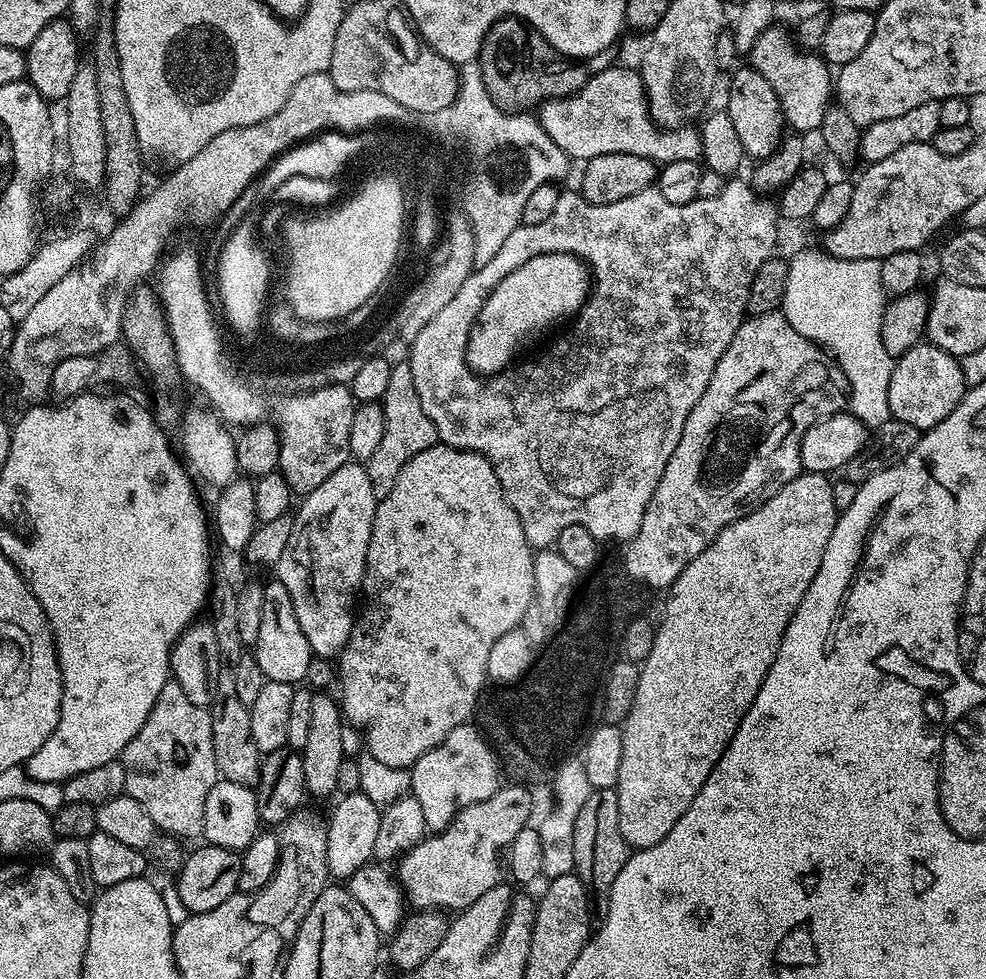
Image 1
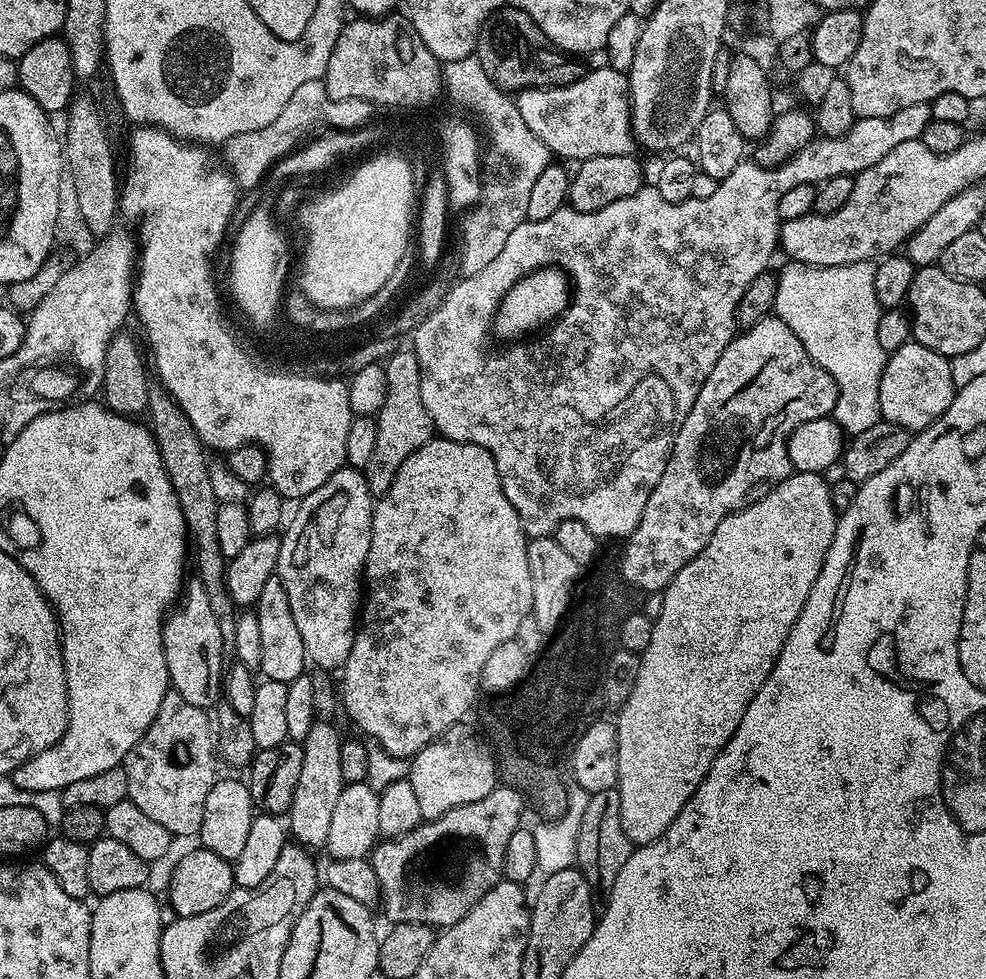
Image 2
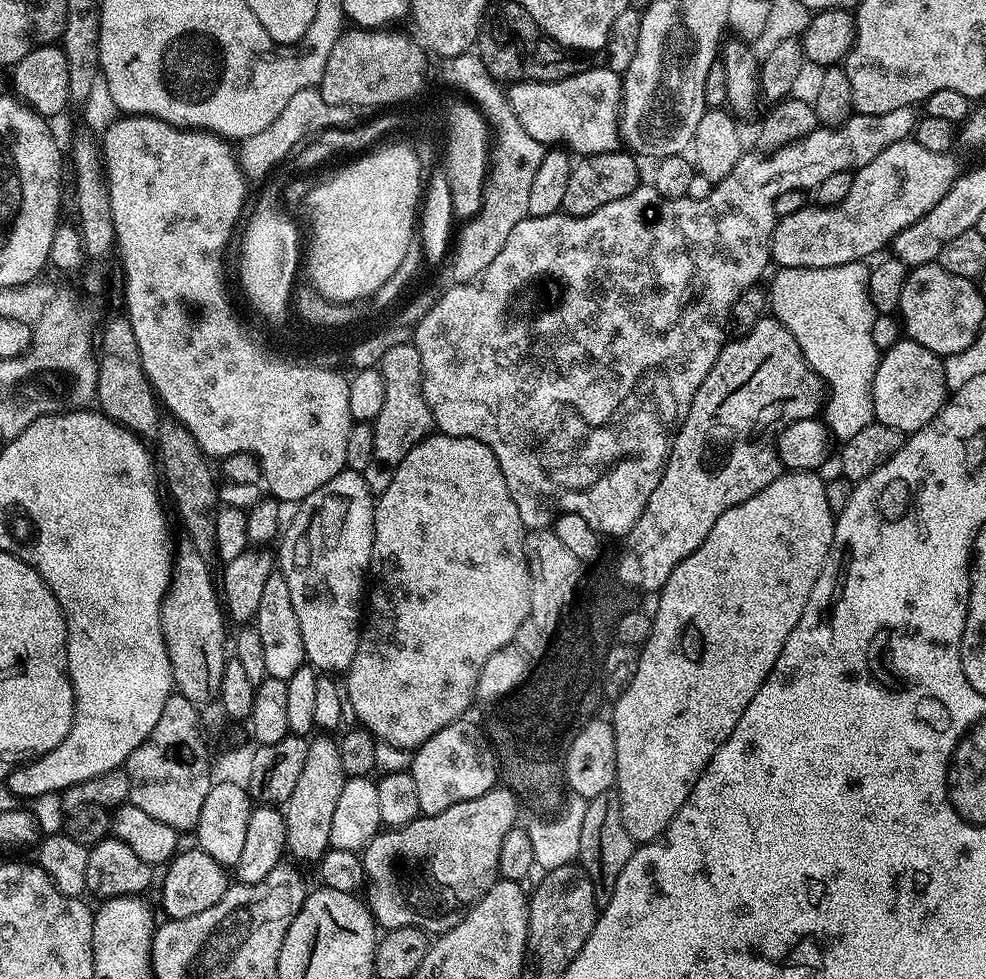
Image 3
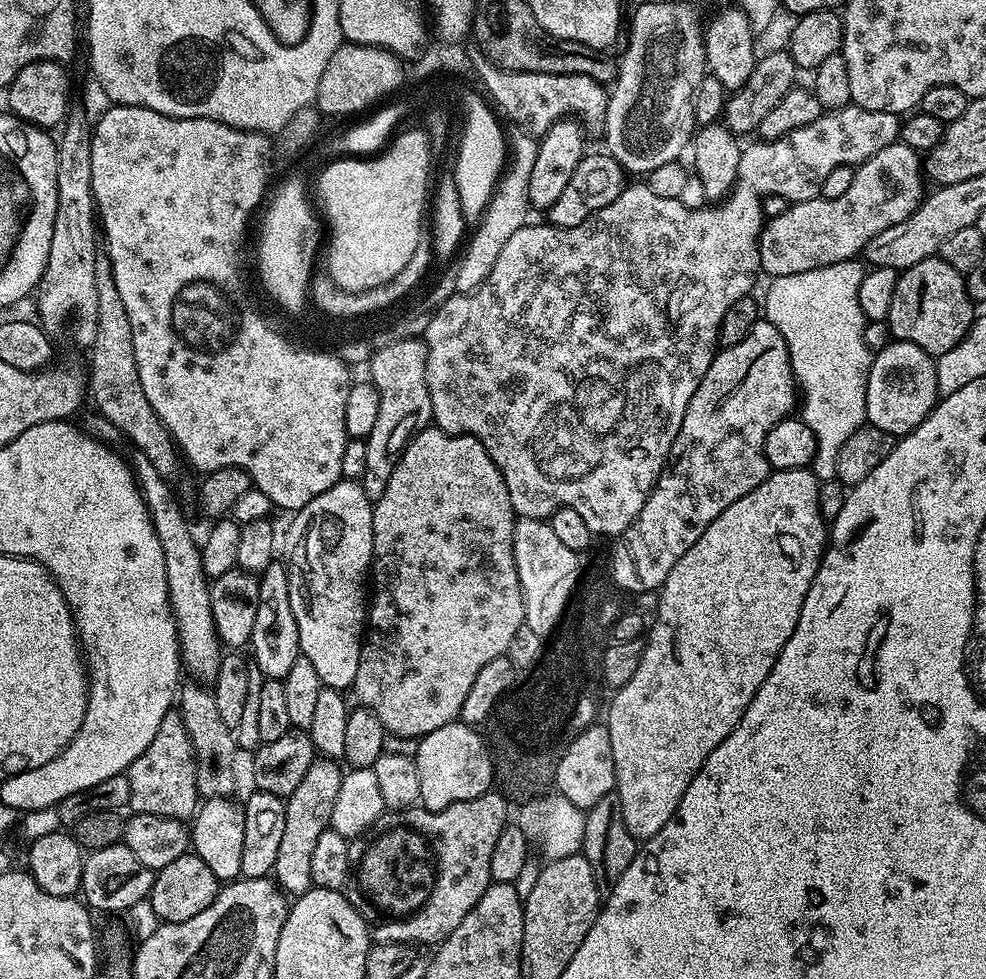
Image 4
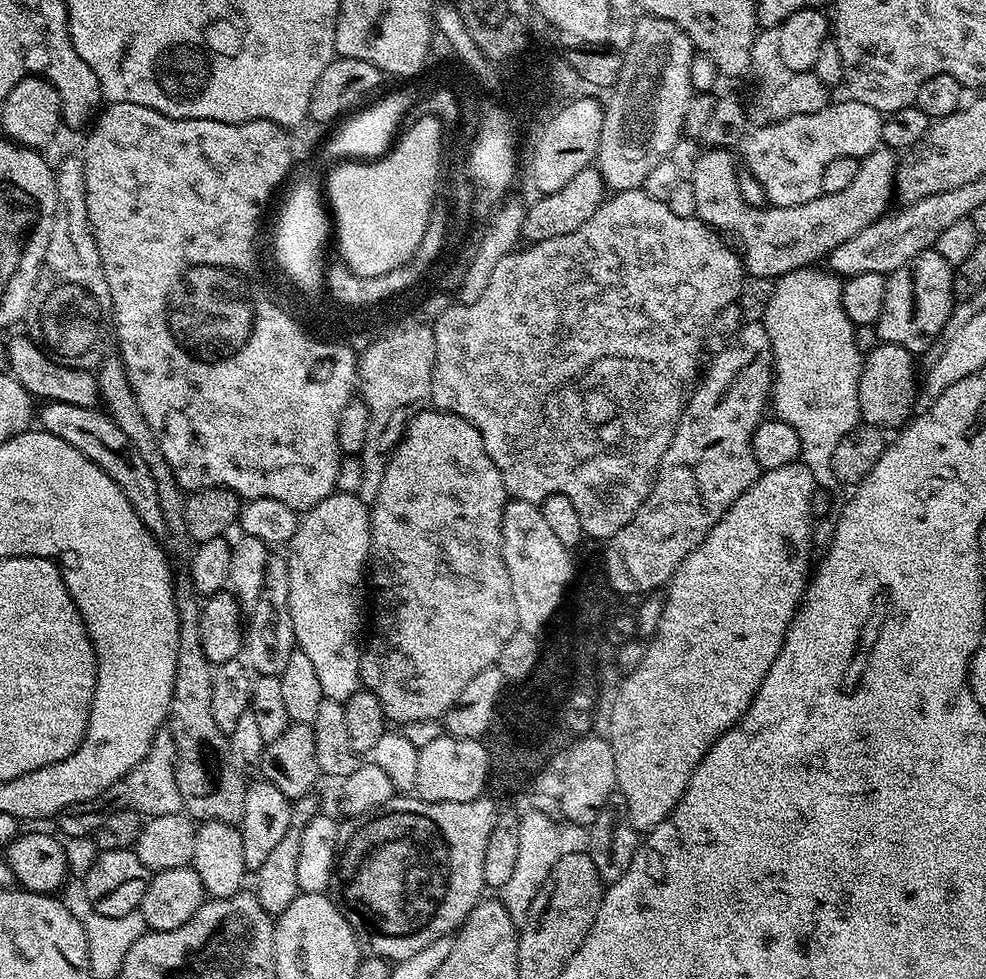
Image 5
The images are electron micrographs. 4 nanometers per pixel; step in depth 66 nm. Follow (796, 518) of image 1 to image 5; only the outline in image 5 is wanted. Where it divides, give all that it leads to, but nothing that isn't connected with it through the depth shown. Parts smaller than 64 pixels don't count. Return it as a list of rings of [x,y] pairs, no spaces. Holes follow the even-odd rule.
[[[803,462],[761,471],[757,480],[729,506],[726,514],[722,514],[722,518],[706,534],[704,541],[680,563],[678,570],[668,581],[666,591],[662,596],[663,608],[657,632],[648,641],[648,649],[642,662],[638,663],[633,672],[629,672],[623,677],[624,681],[621,682],[617,692],[615,689],[610,700],[610,707],[607,709],[609,712],[606,739],[614,750],[618,796],[624,799],[622,807],[628,821],[637,832],[641,834],[651,832],[670,815],[674,806],[678,806],[686,786],[690,786],[690,778],[694,774],[698,762],[702,762],[702,758],[708,753],[710,746],[714,746],[714,742],[718,742],[718,738],[722,734],[729,732],[738,723],[740,715],[750,706],[754,694],[758,694],[758,686],[762,686],[762,678],[766,678],[770,666],[774,666],[774,658],[778,658],[778,650],[782,650],[782,642],[790,630],[792,619],[796,617],[796,611],[800,609],[800,601],[804,598],[804,590],[810,579],[810,569],[814,564],[814,556],[812,560],[814,517],[811,512],[811,495],[814,494],[817,487],[818,485],[814,482],[814,474],[810,474],[810,470]]]

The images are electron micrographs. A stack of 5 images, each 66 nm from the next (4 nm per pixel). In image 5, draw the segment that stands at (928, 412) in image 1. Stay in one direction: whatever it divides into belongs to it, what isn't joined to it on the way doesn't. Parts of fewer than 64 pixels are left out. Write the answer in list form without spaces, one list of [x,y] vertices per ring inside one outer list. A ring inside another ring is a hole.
[[[883,342],[863,357],[858,382],[858,406],[863,423],[874,424],[885,430],[896,430],[909,423],[913,415],[912,407],[916,404],[916,396],[918,400],[916,360],[917,357],[902,346]]]

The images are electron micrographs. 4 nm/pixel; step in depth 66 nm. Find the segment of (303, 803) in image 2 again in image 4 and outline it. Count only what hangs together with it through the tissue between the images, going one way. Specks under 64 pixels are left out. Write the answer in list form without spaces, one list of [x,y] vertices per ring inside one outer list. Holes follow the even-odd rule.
[[[317,758],[313,760],[310,770],[306,770],[302,782],[298,782],[294,794],[286,798],[286,827],[282,834],[282,842],[278,846],[278,858],[274,858],[271,875],[281,892],[289,897],[301,896],[313,887],[310,874],[310,858],[314,854],[314,845],[323,832],[329,831],[334,800],[338,796],[342,784],[342,768],[340,770],[335,759]]]

